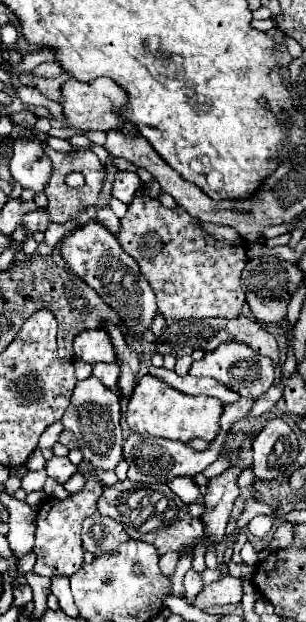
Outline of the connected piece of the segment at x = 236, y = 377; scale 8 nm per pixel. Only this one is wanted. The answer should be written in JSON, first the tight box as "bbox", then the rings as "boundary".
{"bbox":[190,343,276,399],"boundary":[[[226,343],[214,351],[206,351],[200,361],[194,361],[190,375],[192,377],[212,377],[220,381],[222,385],[226,385],[228,389],[232,389],[234,393],[238,393],[240,397],[250,397],[250,399],[260,399],[274,385],[274,379],[276,379],[274,365],[270,365],[266,357],[258,357],[258,353],[238,343]]]}

